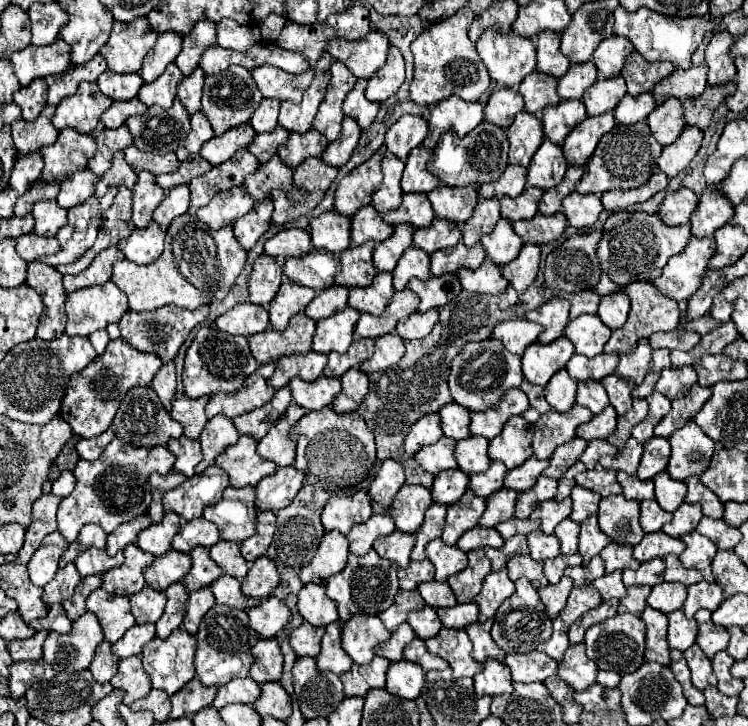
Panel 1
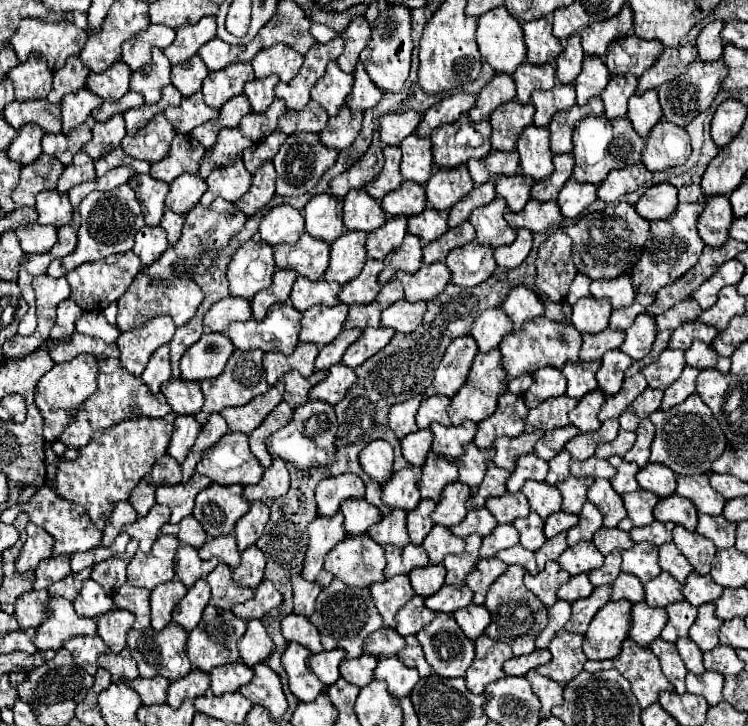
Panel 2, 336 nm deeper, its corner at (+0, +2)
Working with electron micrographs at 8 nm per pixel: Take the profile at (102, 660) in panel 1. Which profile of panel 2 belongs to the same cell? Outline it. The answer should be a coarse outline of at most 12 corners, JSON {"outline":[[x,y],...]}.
{"outline":[[76,636],[64,644],[76,664],[98,670],[98,656],[108,650],[100,636]]}

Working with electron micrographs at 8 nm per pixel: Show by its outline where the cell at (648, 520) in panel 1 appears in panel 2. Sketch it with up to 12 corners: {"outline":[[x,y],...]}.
{"outline":[[638,490],[626,494],[628,516],[620,530],[648,526],[654,522],[658,496]]}

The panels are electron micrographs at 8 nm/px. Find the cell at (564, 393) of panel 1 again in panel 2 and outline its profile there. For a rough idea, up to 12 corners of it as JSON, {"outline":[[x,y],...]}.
{"outline":[[558,368],[534,372],[524,394],[528,408],[566,392]]}

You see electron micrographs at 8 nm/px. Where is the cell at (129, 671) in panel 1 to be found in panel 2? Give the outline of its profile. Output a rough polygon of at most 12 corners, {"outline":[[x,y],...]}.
{"outline":[[124,648],[120,654],[106,652],[98,666],[116,680],[136,680],[138,668]]}

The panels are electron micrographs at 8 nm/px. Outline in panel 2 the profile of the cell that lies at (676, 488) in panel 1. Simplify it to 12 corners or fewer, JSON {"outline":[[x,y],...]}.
{"outline":[[648,464],[636,476],[640,488],[666,498],[676,492],[676,474]]}

